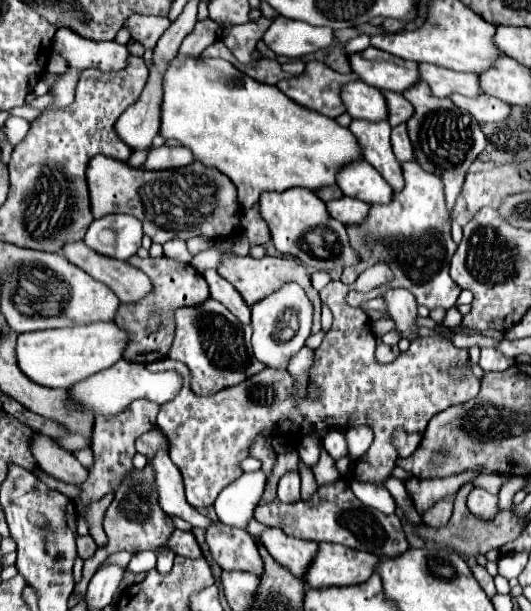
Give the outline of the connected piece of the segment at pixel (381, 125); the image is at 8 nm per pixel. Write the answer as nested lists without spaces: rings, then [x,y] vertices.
[[[352,120],[350,130],[364,150],[364,160],[370,162],[382,174],[382,178],[392,186],[394,192],[400,192],[404,188],[404,176],[402,164],[396,160],[390,146],[392,126],[386,120],[382,122]]]

